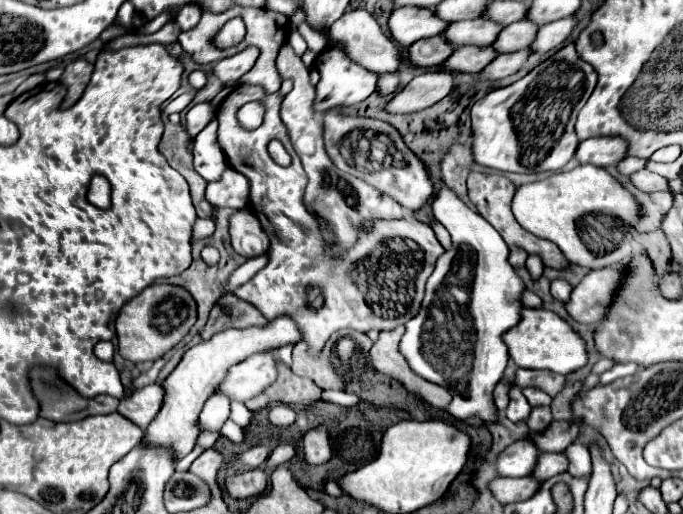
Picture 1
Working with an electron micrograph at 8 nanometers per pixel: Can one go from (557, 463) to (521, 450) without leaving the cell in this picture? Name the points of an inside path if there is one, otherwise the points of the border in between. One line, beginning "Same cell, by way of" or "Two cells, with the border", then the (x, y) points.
Two cells, with the border (529, 476), (529, 474), (532, 473), (532, 469), (536, 466), (539, 452)

